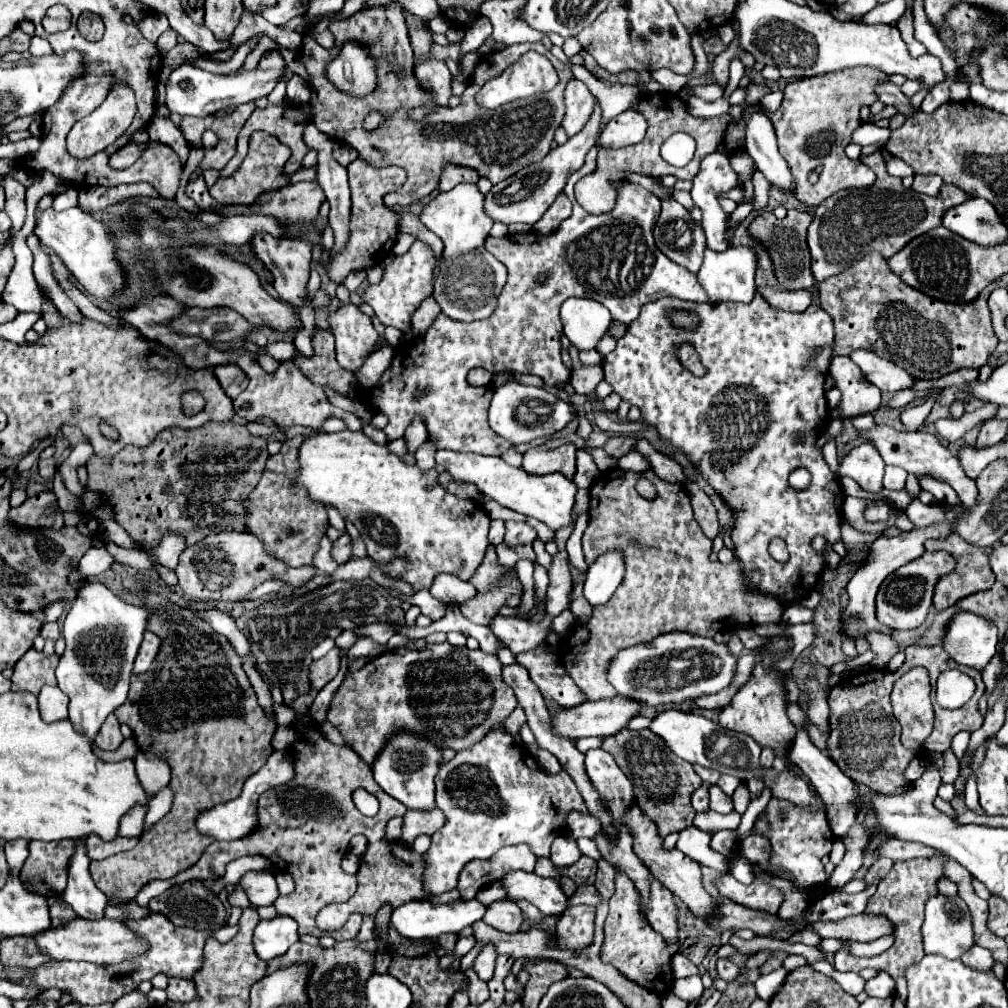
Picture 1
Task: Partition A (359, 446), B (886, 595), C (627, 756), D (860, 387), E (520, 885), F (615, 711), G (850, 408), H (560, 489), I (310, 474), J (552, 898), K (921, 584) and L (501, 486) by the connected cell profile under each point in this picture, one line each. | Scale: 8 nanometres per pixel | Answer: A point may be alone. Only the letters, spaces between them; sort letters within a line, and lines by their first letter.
A I
B K
C
D G
E J
F
H L

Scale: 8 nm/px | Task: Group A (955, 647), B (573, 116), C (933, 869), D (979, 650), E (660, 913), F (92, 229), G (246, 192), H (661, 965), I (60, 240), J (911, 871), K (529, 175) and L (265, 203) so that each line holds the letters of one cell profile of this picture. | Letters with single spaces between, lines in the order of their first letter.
A D
B
C J
E
F I
G
H
K
L

